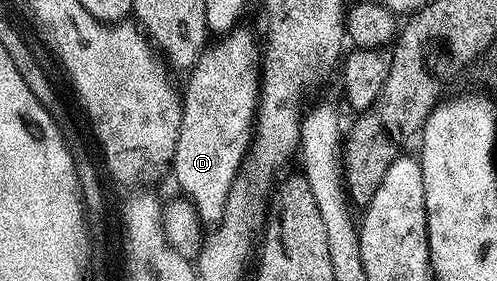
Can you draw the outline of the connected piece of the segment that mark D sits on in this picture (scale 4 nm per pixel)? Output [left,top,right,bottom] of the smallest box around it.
[171,28,262,223]

